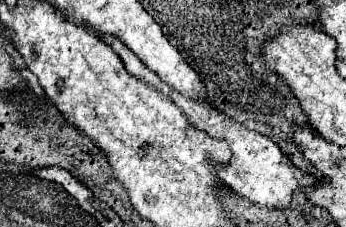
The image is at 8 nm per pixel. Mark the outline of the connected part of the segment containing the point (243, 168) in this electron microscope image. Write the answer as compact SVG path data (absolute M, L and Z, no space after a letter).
M103 34L101 40L115 50L115 54L121 58L121 62L125 64L125 70L131 76L137 76L139 80L143 80L147 84L153 84L157 90L161 90L163 94L167 94L179 108L183 108L183 112L187 114L187 118L191 118L195 122L195 126L199 126L199 130L211 134L211 138L225 140L229 144L229 148L231 148L231 160L229 160L227 166L223 166L219 170L219 178L223 178L225 186L229 186L231 190L235 190L237 194L249 198L251 202L255 202L259 206L267 206L267 208L275 208L275 210L285 210L285 208L291 206L291 198L293 198L293 192L297 188L315 184L315 178L309 176L309 174L305 174L305 172L301 172L301 170L297 170L289 162L289 158L285 158L285 154L279 150L279 146L275 142L271 142L267 136L263 136L263 134L259 134L255 130L249 130L247 126L235 122L227 114L217 112L209 104L195 102L193 98L187 98L187 96L179 94L169 84L161 82L159 76L155 72L151 72L119 38L115 38L111 34Z

